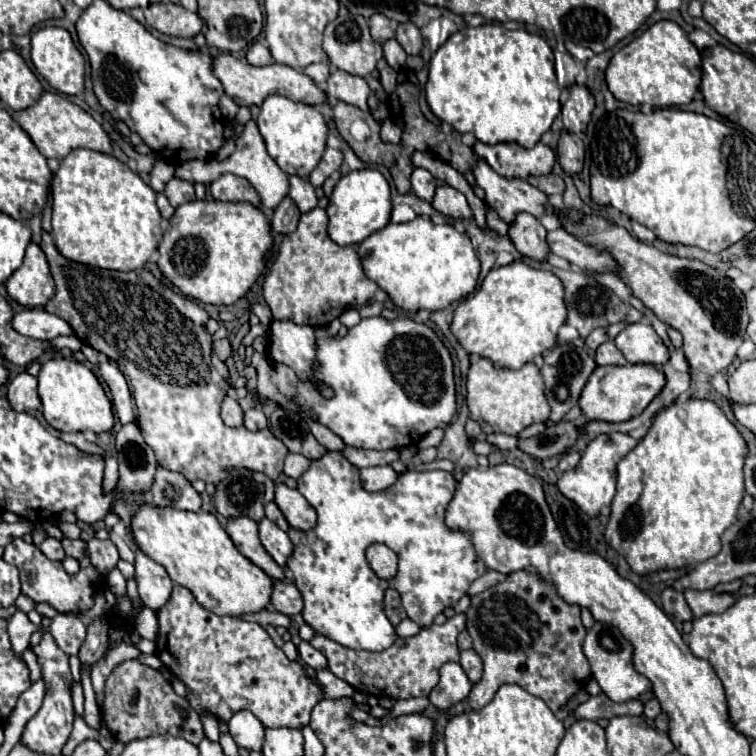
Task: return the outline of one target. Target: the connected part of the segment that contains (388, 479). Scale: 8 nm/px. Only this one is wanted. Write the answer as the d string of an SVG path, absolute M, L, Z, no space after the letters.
M376 466L376 468L362 468L360 478L362 478L362 486L366 490L378 492L378 490L390 488L396 482L398 474L394 472L392 466Z

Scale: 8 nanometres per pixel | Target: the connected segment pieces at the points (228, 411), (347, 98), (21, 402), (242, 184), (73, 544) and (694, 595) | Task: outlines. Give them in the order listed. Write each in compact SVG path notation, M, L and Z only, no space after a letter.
M226 396L224 398L224 402L222 402L222 420L224 420L224 424L226 426L242 426L242 408L240 408L240 404L234 400L234 398L230 398L230 396Z
M334 70L330 74L330 78L328 78L326 94L334 102L342 100L346 104L352 104L352 106L362 108L363 111L371 112L366 103L366 98L370 94L370 88L368 88L366 80L360 78L360 76L348 74L344 70Z
M28 372L18 374L8 384L8 400L16 412L28 412L40 408L40 396L38 396L38 380L36 376L30 376Z
M222 174L218 180L210 184L210 192L216 200L226 202L250 202L254 206L260 206L258 192L252 188L252 184L236 174Z
M64 538L64 540L62 540L62 546L64 546L64 550L66 550L66 556L72 556L72 558L76 558L76 560L84 558L84 554L88 552L88 542L82 540L82 538L78 538L78 540L68 540L68 538Z
M688 588L688 590L684 590L684 596L686 596L686 602L688 602L694 618L700 618L704 614L720 614L736 602L734 594L728 594L728 592L718 594L714 590Z

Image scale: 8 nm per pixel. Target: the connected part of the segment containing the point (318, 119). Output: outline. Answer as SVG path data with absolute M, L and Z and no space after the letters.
M272 94L262 102L256 124L266 142L268 154L276 160L276 164L282 168L282 172L294 174L300 178L308 178L308 174L316 168L316 164L320 162L324 148L326 148L328 126L324 122L322 112L310 104L294 102L286 96Z

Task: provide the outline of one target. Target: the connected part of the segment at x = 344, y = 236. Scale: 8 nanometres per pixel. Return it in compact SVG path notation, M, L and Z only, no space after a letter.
M372 168L354 170L340 178L340 182L336 184L330 196L326 212L330 216L328 232L336 244L340 246L360 244L370 234L374 234L376 230L382 230L390 222L390 212L392 212L390 184L378 170L372 170Z

